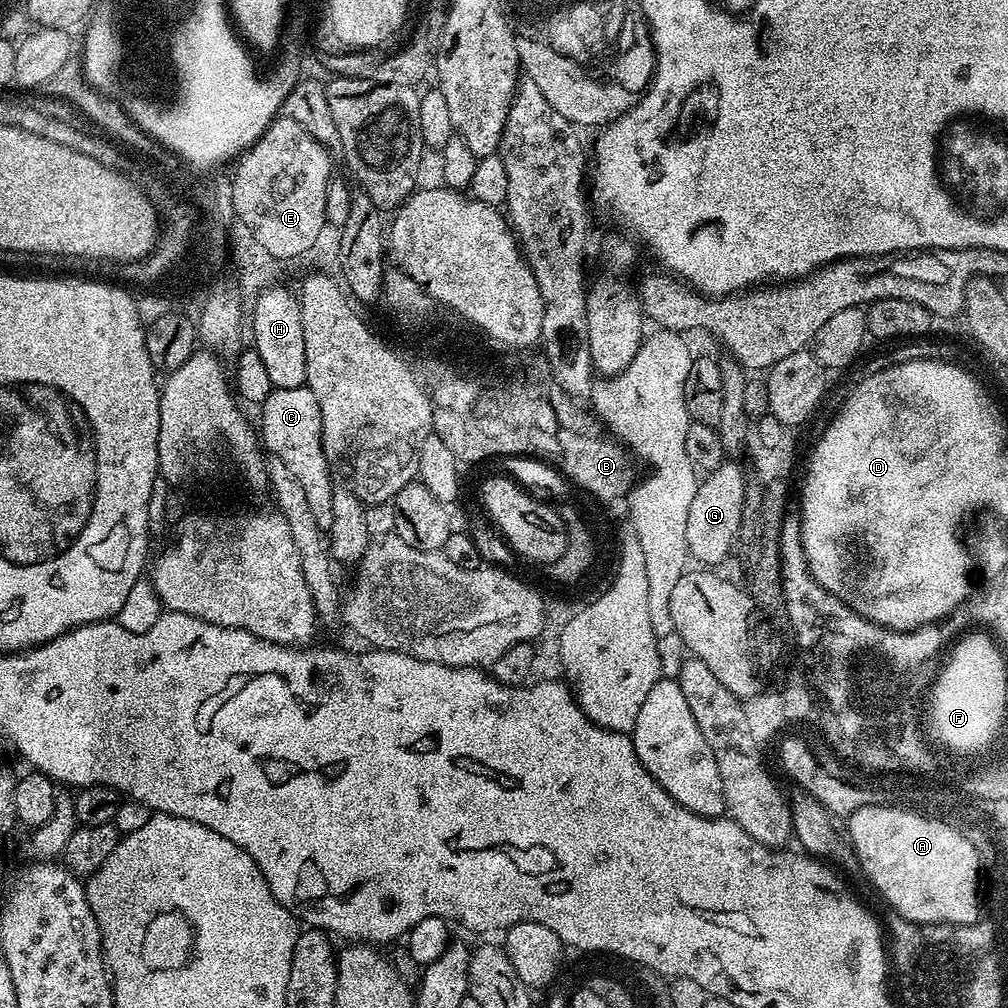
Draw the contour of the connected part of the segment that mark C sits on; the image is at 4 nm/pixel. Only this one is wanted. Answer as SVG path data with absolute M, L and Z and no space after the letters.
M306 386L302 388L273 388L270 398L259 409L260 424L258 432L262 444L271 455L282 458L290 474L298 478L310 510L314 513L314 522L322 530L327 530L334 522L334 481L328 469L330 457L324 452L322 442L322 410L318 410L318 398Z

